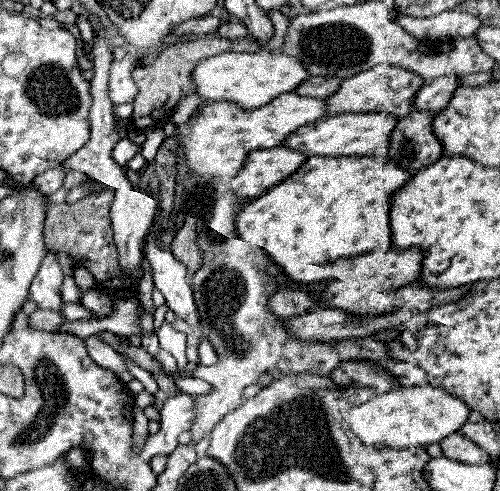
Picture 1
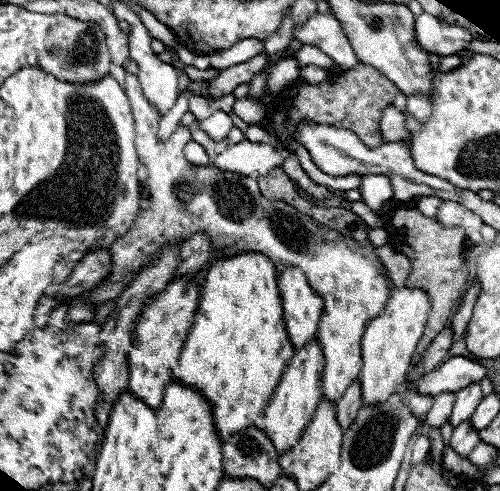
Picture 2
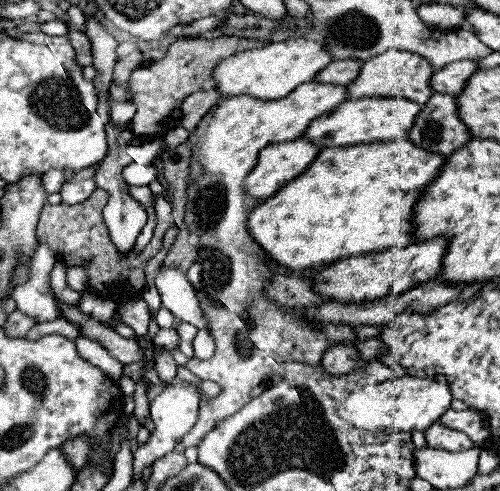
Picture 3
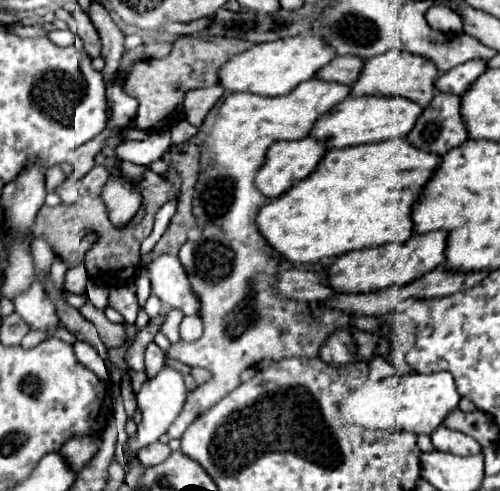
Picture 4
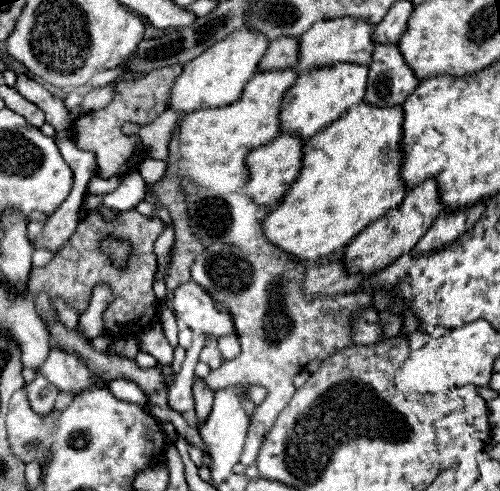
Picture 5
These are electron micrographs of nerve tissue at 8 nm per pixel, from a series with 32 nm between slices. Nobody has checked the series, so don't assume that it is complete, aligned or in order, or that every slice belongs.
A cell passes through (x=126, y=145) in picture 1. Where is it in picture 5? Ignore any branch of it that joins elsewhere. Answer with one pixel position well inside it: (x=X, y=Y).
(x=134, y=186)

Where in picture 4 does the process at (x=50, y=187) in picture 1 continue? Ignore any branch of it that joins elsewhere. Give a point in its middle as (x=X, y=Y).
(x=54, y=177)

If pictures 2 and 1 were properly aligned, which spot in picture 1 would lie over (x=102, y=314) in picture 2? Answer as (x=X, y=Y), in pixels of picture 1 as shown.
(x=388, y=337)

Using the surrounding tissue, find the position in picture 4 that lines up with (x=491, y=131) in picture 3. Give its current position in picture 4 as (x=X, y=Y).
(x=486, y=133)

